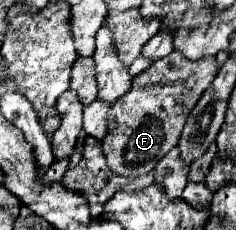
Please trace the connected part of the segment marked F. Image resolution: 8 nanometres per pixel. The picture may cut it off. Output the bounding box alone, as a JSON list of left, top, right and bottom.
[103,51,219,177]

